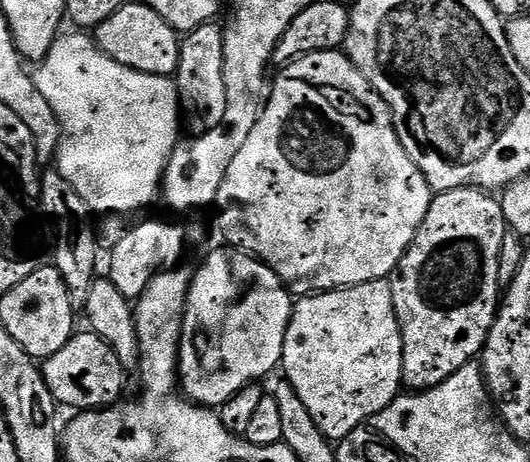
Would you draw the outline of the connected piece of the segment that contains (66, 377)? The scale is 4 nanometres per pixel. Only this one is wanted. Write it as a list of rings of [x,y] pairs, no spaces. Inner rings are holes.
[[[76,332],[53,356],[46,358],[41,365],[43,378],[60,406],[68,405],[71,411],[90,411],[110,407],[124,396],[123,364],[117,359],[113,347],[105,343],[96,333]]]

